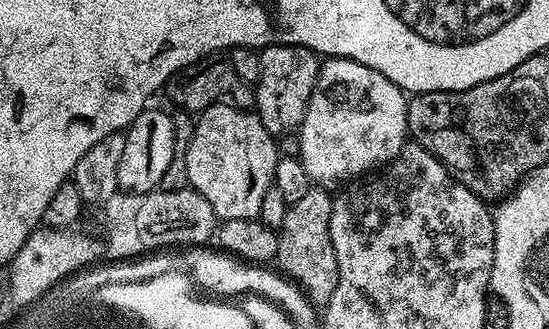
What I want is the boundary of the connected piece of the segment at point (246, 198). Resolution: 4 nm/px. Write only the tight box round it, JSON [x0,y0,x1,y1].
[186,102,280,221]

